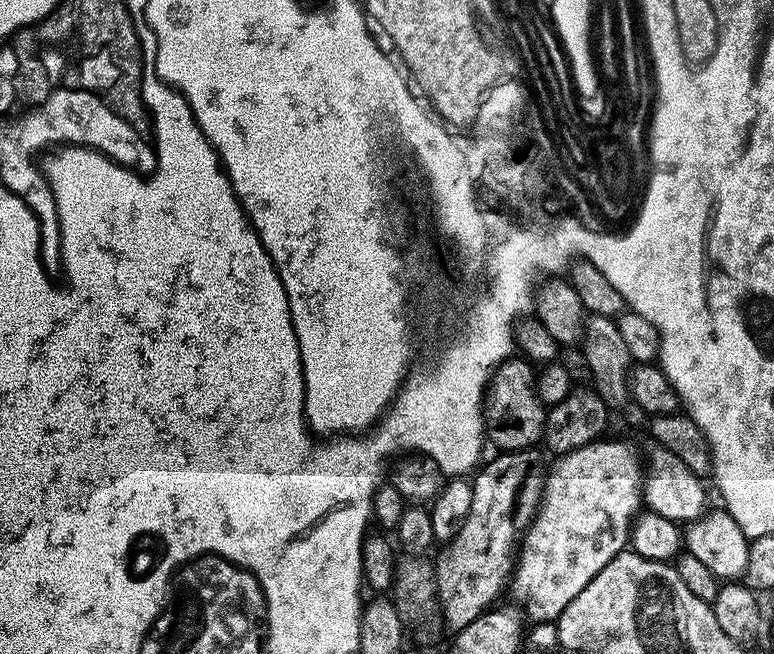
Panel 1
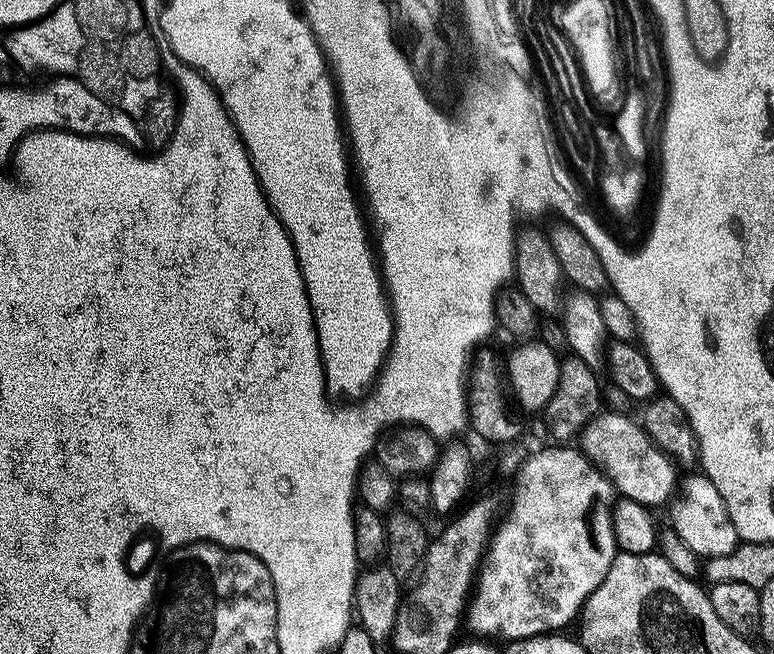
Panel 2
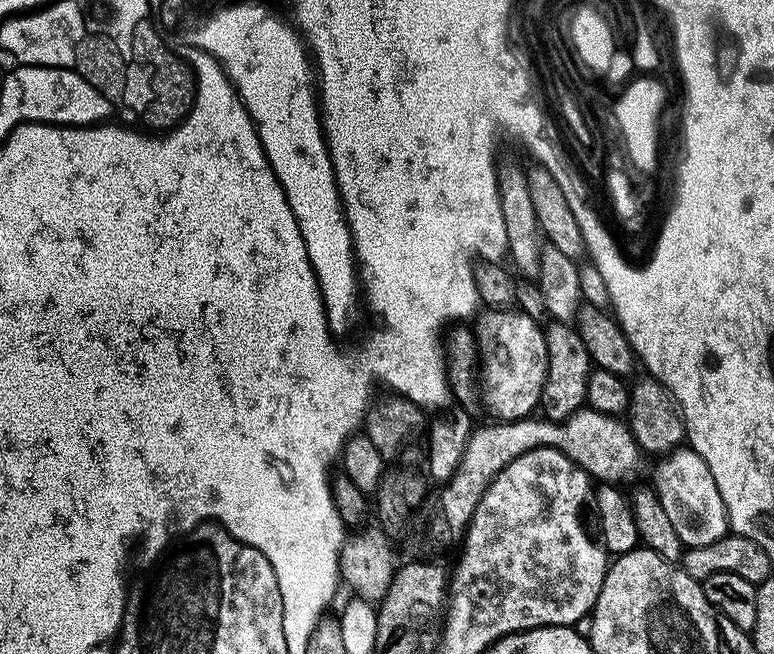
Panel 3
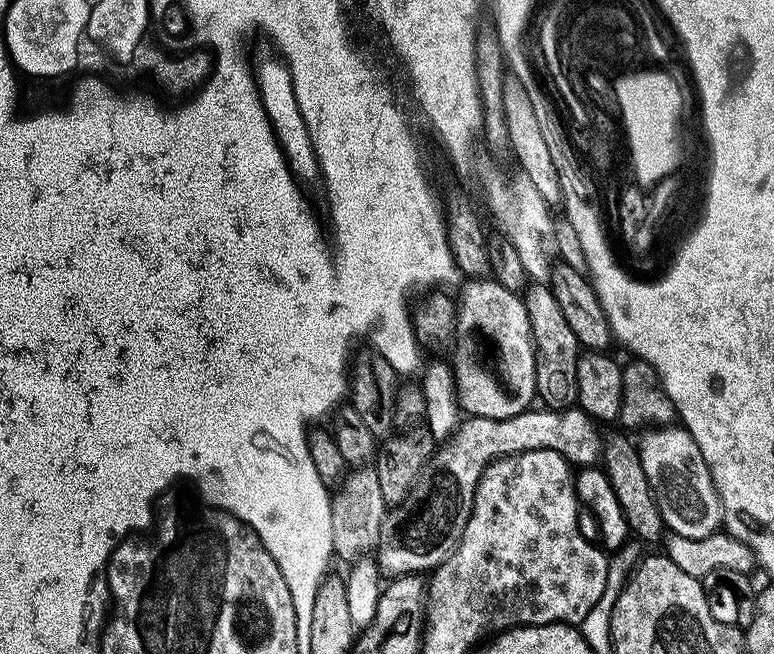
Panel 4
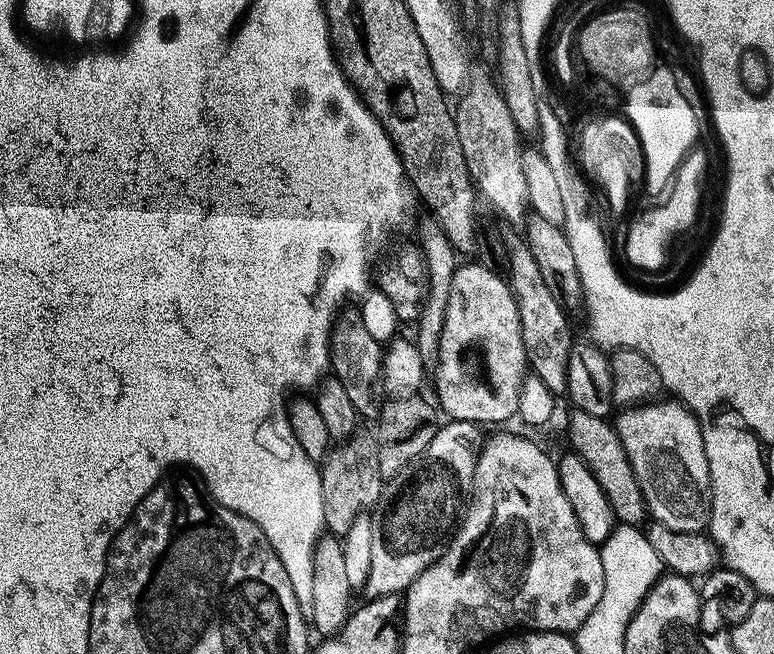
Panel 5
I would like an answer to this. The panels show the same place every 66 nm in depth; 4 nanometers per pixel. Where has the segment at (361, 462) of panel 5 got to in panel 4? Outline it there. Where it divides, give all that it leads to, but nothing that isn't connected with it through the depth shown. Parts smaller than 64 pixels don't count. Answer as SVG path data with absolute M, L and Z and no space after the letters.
M374 468L357 469L346 478L343 487L333 495L332 519L330 520L334 538L334 554L348 562L355 563L372 555L381 544L381 530L388 517L388 505L379 485L378 474Z

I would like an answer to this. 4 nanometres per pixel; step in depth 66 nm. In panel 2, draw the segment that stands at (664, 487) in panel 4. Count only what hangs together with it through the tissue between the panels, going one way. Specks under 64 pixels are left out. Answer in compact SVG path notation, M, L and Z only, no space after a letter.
M697 474L690 477L685 484L683 481L682 495L671 505L671 508L671 531L676 532L678 538L682 538L682 542L686 542L686 546L690 546L690 550L694 550L694 554L700 556L701 561L726 558L734 554L742 544L738 530L726 510L726 502L722 494L718 494L718 486L714 486L714 482L710 482L708 476Z

